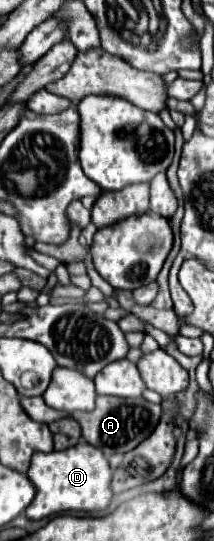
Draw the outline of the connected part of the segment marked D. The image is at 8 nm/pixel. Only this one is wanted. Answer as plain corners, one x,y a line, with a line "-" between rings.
79,442
63,452
37,452
31,458
27,472
35,486
35,498
27,506
25,516
29,520
41,520
61,512
101,512
109,506
111,492
111,468
107,458
95,446

